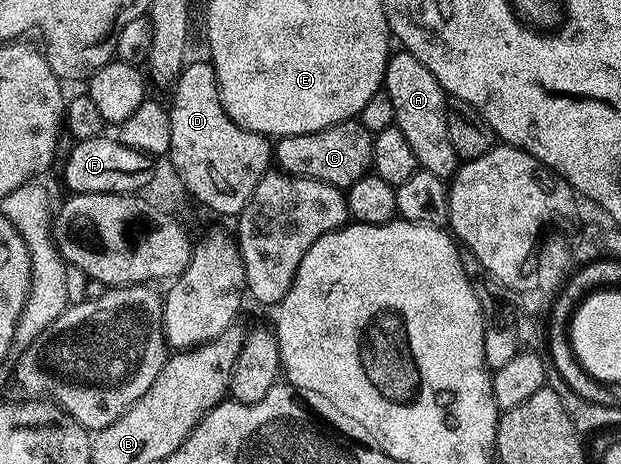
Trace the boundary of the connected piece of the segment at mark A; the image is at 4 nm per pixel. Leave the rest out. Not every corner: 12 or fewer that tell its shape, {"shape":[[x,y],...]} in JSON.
{"shape":[[401,49],[382,90],[420,168],[442,180],[461,160],[449,142],[449,99]]}

